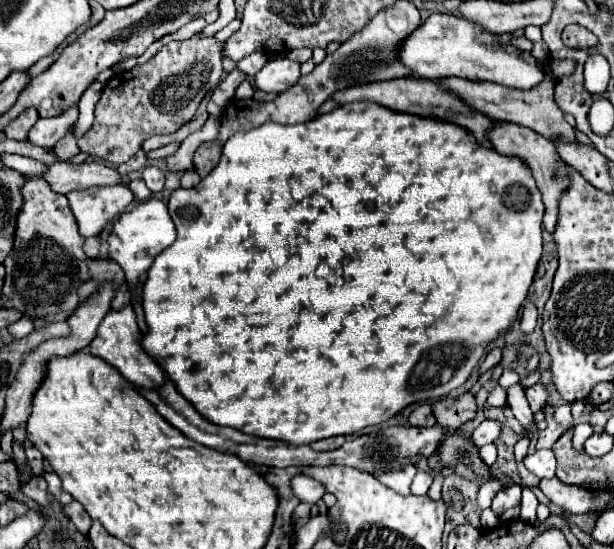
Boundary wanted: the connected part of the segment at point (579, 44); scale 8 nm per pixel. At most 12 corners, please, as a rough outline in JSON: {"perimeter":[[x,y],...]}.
{"perimeter":[[576,24],[565,27],[562,40],[568,47],[590,49],[594,35]]}

